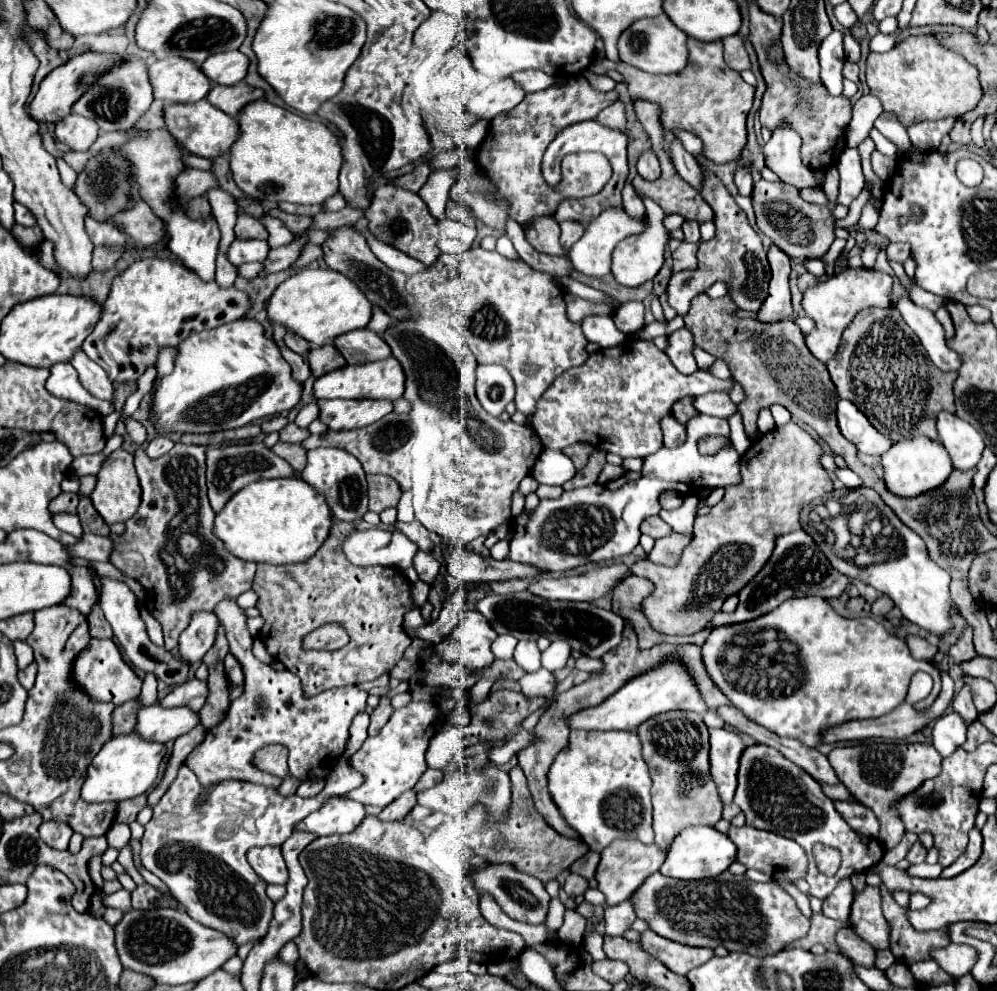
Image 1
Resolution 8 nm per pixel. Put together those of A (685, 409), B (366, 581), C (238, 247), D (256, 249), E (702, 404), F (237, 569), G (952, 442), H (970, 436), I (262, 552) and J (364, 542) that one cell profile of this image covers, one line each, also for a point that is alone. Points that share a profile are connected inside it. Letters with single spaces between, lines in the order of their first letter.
A
B
C D
E
F
G H
I
J

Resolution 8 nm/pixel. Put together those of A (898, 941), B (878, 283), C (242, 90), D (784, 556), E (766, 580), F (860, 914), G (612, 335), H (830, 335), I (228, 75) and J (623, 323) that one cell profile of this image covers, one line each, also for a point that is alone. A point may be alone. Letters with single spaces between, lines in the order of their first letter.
A
B H
C
D E
F
G
I
J

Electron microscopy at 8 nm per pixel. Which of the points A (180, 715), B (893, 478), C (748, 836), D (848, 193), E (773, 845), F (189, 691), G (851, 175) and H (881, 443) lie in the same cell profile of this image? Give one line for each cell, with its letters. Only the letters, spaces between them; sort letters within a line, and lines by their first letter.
A
B
C E
D G
F
H

